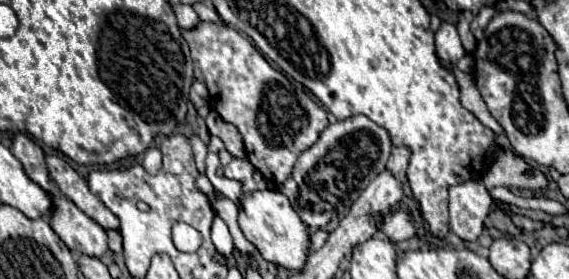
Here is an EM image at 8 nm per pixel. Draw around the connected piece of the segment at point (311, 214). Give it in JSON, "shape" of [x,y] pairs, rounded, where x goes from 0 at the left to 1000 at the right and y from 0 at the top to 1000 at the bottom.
{"shape":[[[620,412],[606,434],[578,448],[554,520],[525,556],[508,642],[483,663],[483,677],[508,713],[511,742],[540,814],[578,821],[589,792],[613,763],[634,685],[659,627],[666,627],[666,613],[677,606],[687,527],[691,513],[677,455],[641,412]]]}

